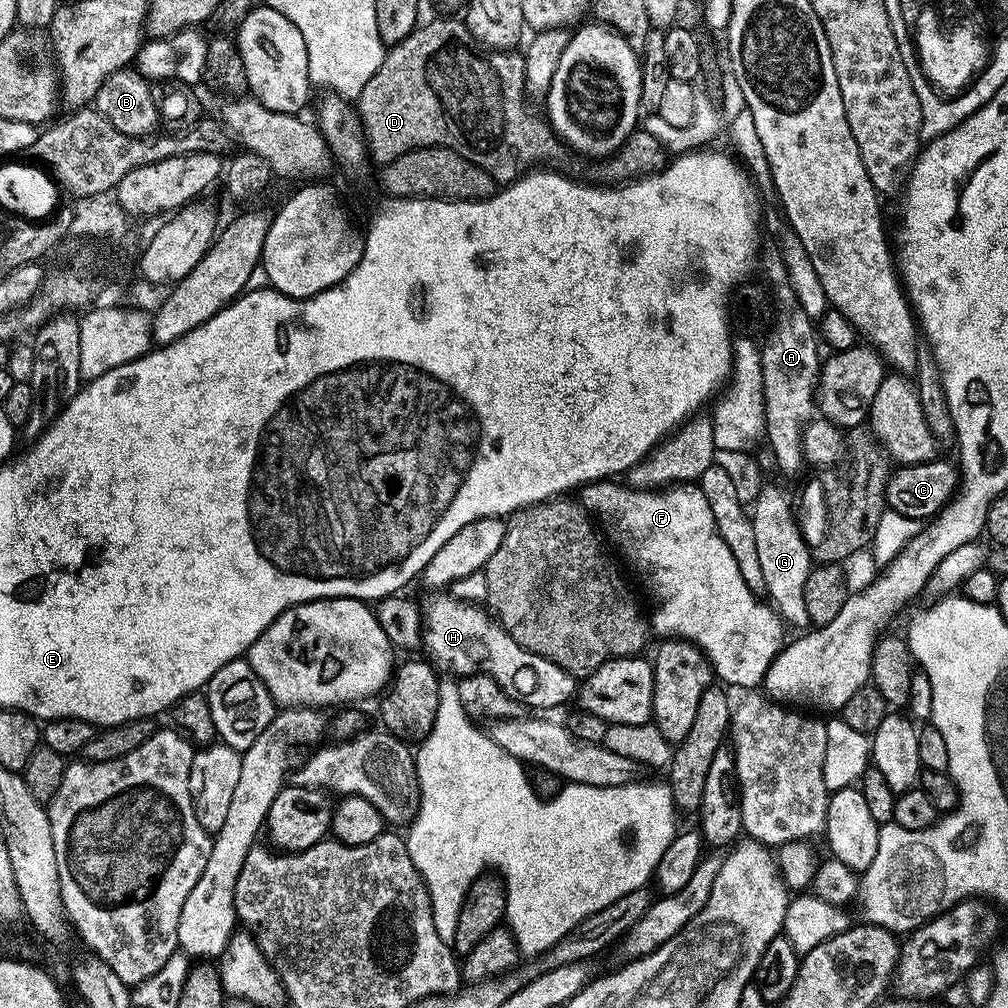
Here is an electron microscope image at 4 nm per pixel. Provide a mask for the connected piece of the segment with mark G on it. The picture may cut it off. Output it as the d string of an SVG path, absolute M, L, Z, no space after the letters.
M768 486L756 497L754 507L750 515L754 538L758 541L758 559L762 561L762 578L766 578L767 599L781 620L791 627L793 624L796 628L807 629L812 619L810 610L806 610L806 582L812 573L814 561L808 543L800 533L793 501L791 504L778 489Z

